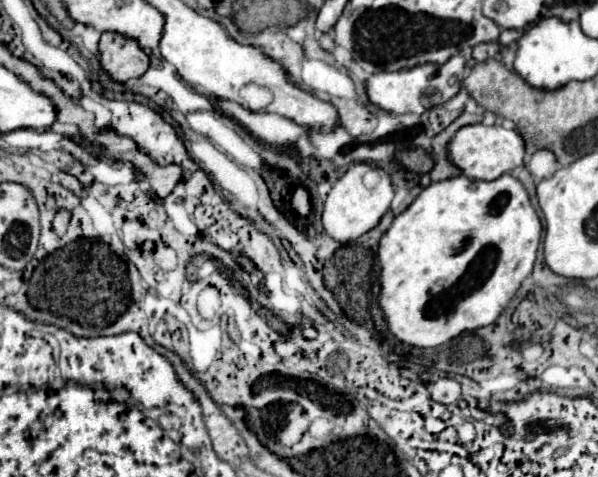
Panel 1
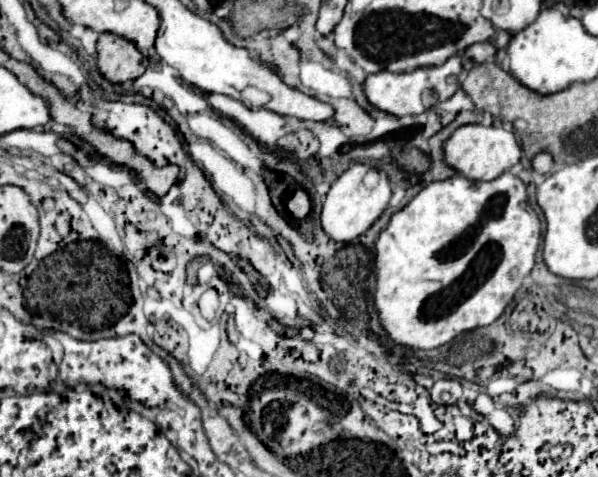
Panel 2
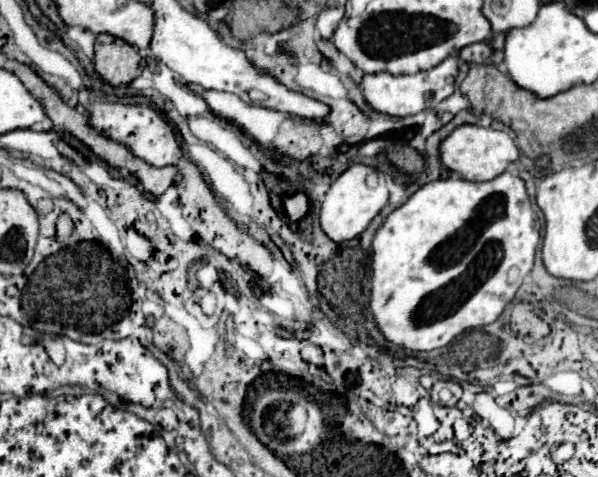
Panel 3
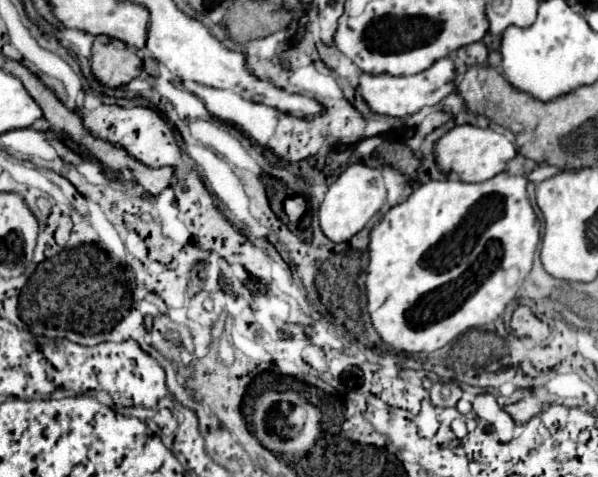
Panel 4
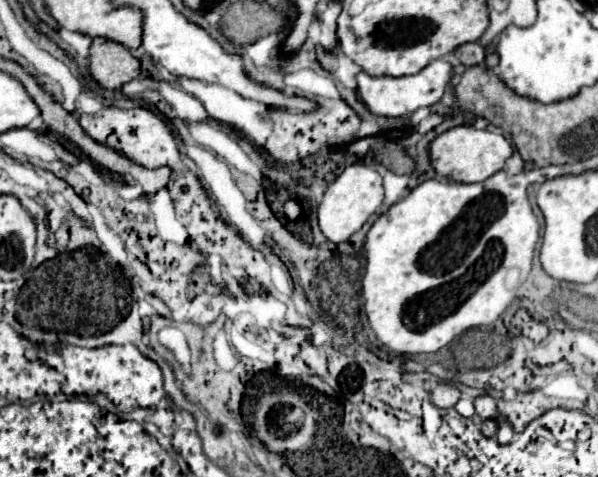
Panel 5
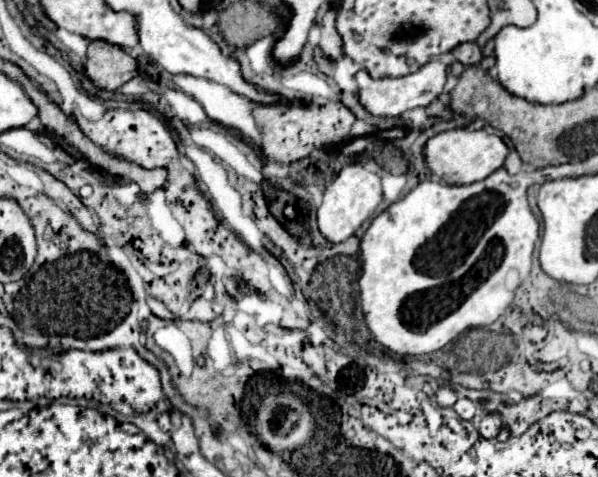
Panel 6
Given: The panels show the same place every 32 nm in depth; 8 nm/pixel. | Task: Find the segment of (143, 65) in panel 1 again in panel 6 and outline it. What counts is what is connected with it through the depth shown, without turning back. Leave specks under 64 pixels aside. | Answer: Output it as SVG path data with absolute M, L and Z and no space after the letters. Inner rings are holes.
M104 40L90 42L84 72L96 88L114 92L138 74L136 68L136 60L122 48L104 44Z

